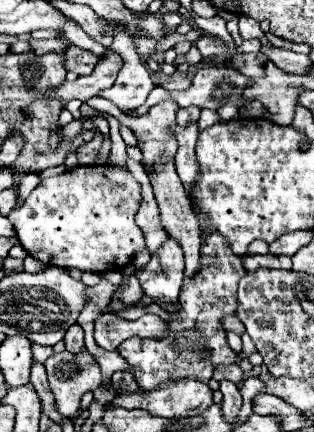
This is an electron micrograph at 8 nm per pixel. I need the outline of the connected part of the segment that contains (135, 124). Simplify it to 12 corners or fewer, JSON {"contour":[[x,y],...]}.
{"contour":[[178,104],[152,106],[144,116],[126,116],[144,154],[144,168],[160,152],[176,156],[172,128]]}

